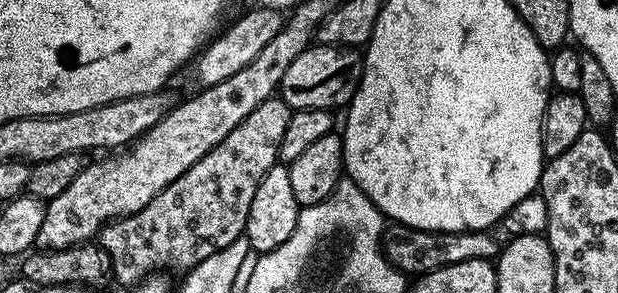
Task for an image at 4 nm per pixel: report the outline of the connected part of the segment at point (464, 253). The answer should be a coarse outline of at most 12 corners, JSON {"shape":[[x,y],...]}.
{"shape":[[392,225],[384,256],[415,277],[495,260],[486,231],[423,231]]}

